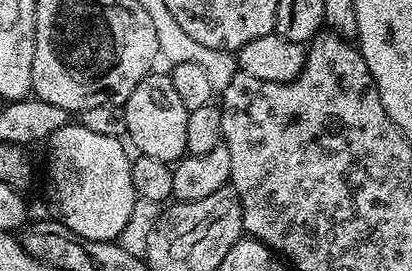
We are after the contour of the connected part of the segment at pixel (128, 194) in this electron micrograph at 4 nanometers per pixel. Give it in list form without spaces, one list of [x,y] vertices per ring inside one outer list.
[[[69,121],[45,140],[47,147],[47,179],[51,188],[47,195],[51,198],[51,207],[59,222],[64,223],[73,233],[81,237],[89,237],[89,241],[105,241],[110,243],[118,240],[121,229],[129,222],[129,213],[133,213],[133,205],[137,198],[133,189],[131,176],[132,156],[127,155],[128,148],[123,148],[122,138],[104,137],[102,133],[92,133],[85,129],[82,122]]]

